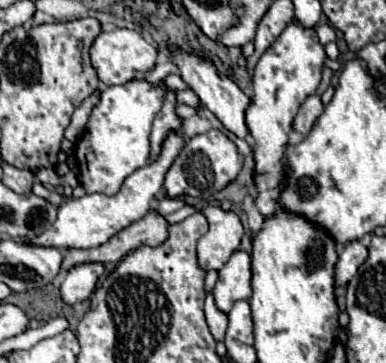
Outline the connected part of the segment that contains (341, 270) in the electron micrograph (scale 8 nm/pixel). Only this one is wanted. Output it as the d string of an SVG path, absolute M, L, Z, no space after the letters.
M358 240L342 246L342 252L340 252L336 268L334 268L334 284L346 286L348 280L358 272L358 264L362 264L366 260L366 256L368 256L368 250Z

